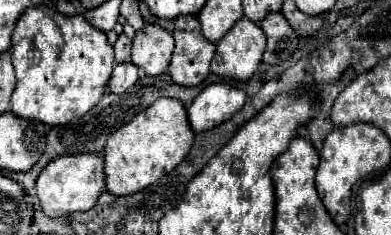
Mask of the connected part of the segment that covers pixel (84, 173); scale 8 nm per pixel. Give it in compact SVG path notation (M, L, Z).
M94 153L56 157L42 169L42 173L36 179L40 207L48 217L64 217L76 211L88 211L94 207L102 191L104 191L104 159Z

